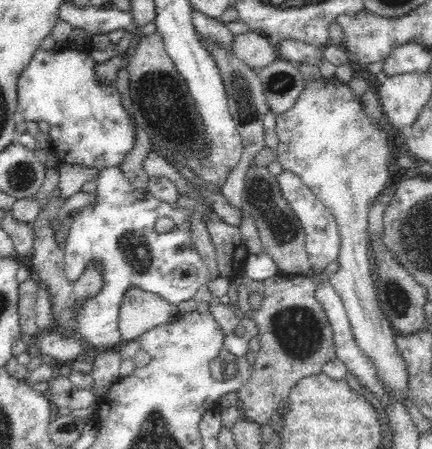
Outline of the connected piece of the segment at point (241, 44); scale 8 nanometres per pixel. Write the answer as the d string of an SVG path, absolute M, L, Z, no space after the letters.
M258 33L236 34L231 48L245 64L258 71L270 66L274 60L279 59L276 46Z

